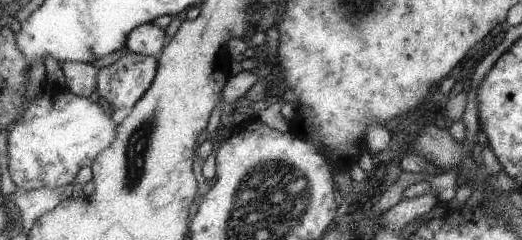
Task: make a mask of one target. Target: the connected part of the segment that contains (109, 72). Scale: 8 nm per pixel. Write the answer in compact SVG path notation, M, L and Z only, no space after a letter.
M126 52L115 63L100 69L97 92L115 109L132 108L151 85L157 67L156 56Z

